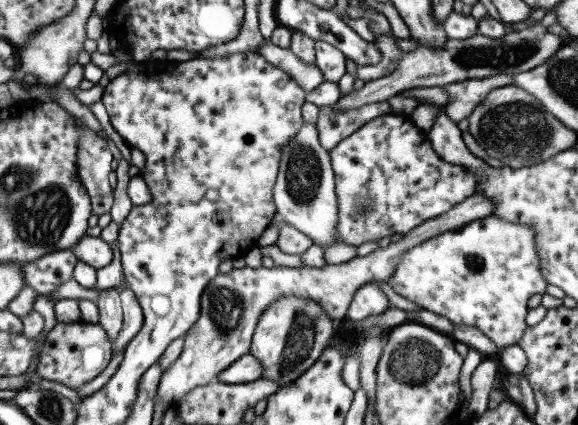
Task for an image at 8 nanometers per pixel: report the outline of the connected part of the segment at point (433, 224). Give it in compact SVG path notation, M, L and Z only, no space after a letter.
M481 194L466 197L461 203L449 208L439 217L424 221L401 236L396 242L390 242L384 248L376 248L365 256L354 256L340 265L325 264L322 269L301 267L249 267L232 268L231 272L217 274L207 282L201 292L199 317L184 333L183 345L179 356L162 371L161 378L153 396L155 403L168 403L175 406L185 393L207 384L217 382L217 375L227 369L233 361L249 352L250 339L257 324L259 314L275 302L279 296L299 296L309 298L319 304L333 321L346 317L349 302L355 290L371 281L387 281L393 274L399 256L405 250L425 241L427 238L455 229L467 222L491 215L493 202Z

